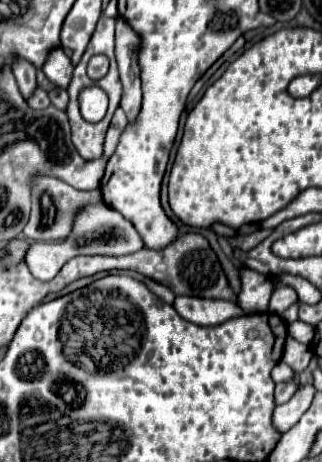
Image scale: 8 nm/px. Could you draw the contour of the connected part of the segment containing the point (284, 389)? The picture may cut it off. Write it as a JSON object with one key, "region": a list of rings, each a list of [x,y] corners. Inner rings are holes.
{"region":[[[295,375],[295,381],[291,381],[291,383],[275,385],[275,405],[287,403],[291,399],[291,395],[297,391],[297,387],[299,387],[299,375]]]}

